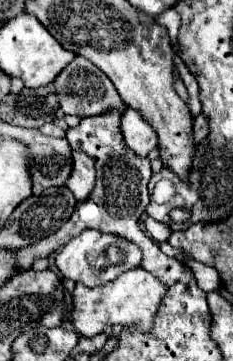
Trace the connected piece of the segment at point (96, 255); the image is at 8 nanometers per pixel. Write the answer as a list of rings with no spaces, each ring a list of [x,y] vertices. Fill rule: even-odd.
[[[88,229],[88,231],[82,231],[78,237],[74,237],[70,243],[66,243],[60,249],[60,253],[56,255],[56,265],[64,277],[76,283],[84,283],[86,287],[98,287],[98,285],[114,281],[124,271],[140,267],[142,251],[136,243],[128,239],[120,239],[118,235],[112,235],[112,233]]]

